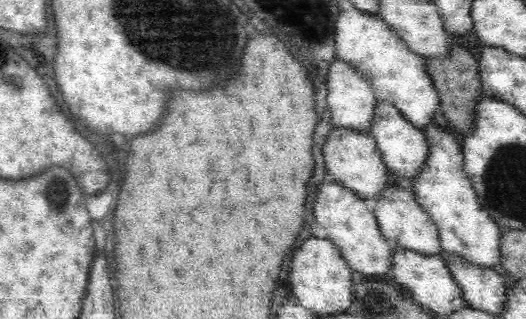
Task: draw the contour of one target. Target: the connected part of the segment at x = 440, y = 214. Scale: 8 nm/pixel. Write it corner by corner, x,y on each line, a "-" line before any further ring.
434,120
426,123
421,131
428,152
418,174
408,182
415,200
437,228
442,251
456,253
468,261
493,268
499,262
502,229
480,206
472,182
464,173
460,145

